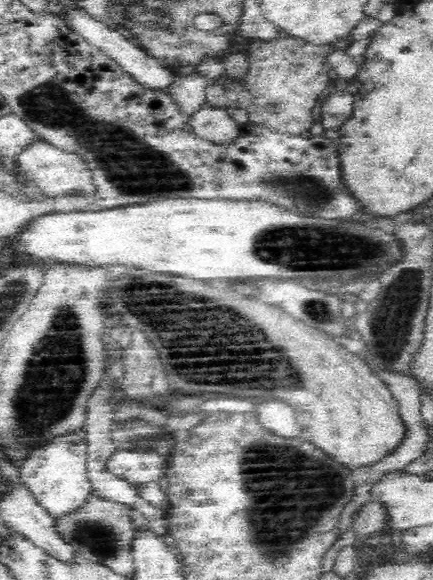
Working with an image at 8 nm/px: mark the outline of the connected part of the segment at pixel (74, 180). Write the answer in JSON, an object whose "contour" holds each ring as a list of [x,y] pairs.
{"contour":[[[38,139],[32,141],[22,153],[16,157],[16,167],[20,175],[18,179],[26,188],[38,189],[48,197],[58,195],[94,195],[89,167],[77,155],[60,151],[51,143]]]}

